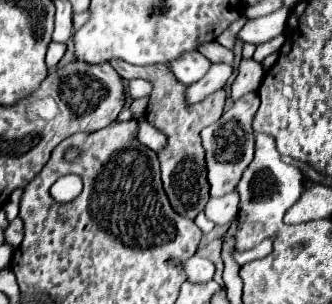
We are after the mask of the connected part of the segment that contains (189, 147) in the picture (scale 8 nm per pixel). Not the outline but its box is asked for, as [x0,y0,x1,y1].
[110,61,226,219]

